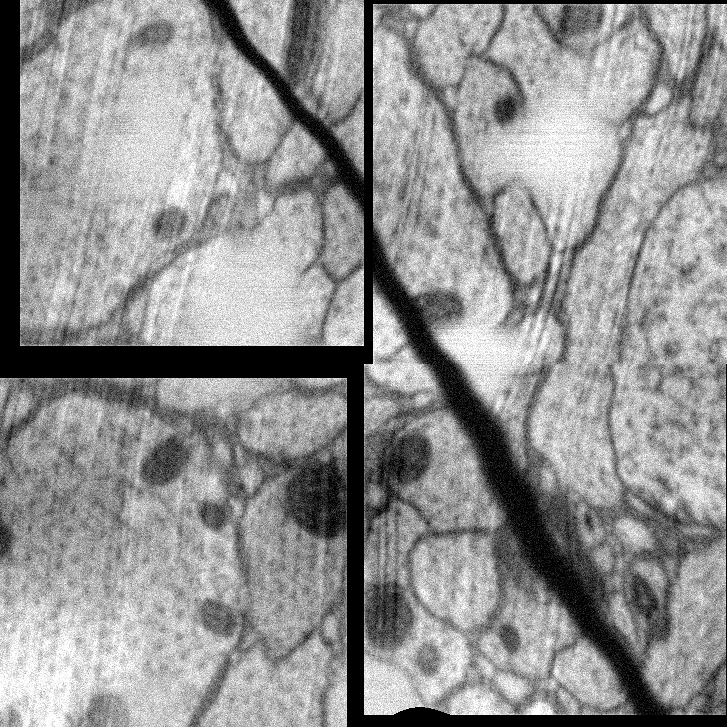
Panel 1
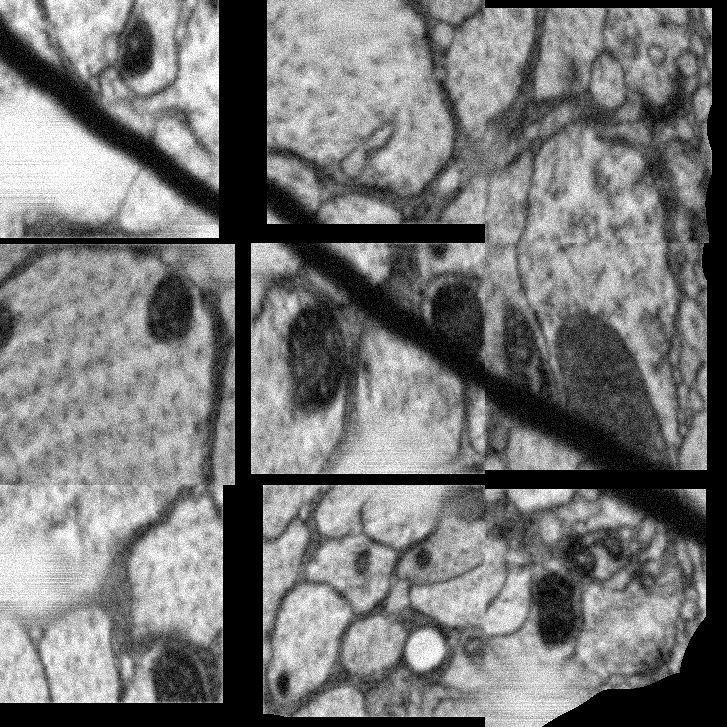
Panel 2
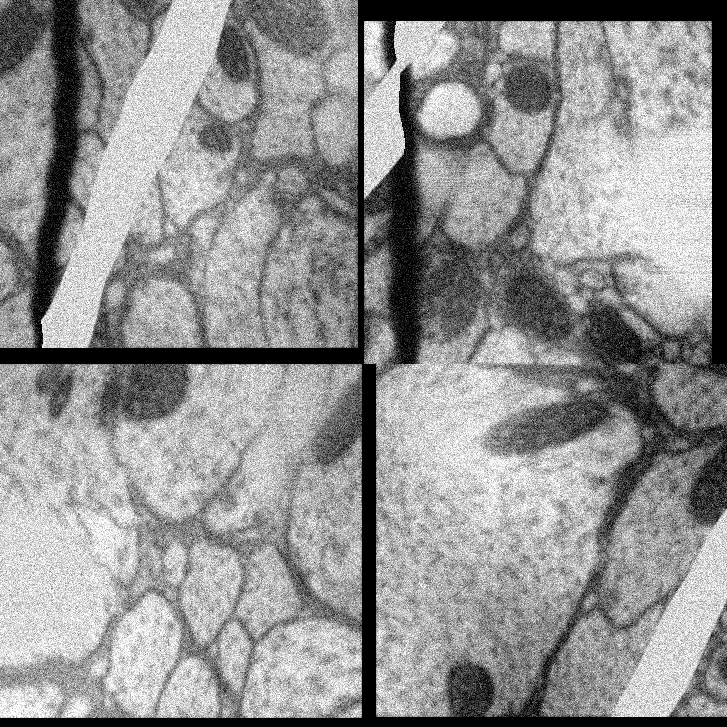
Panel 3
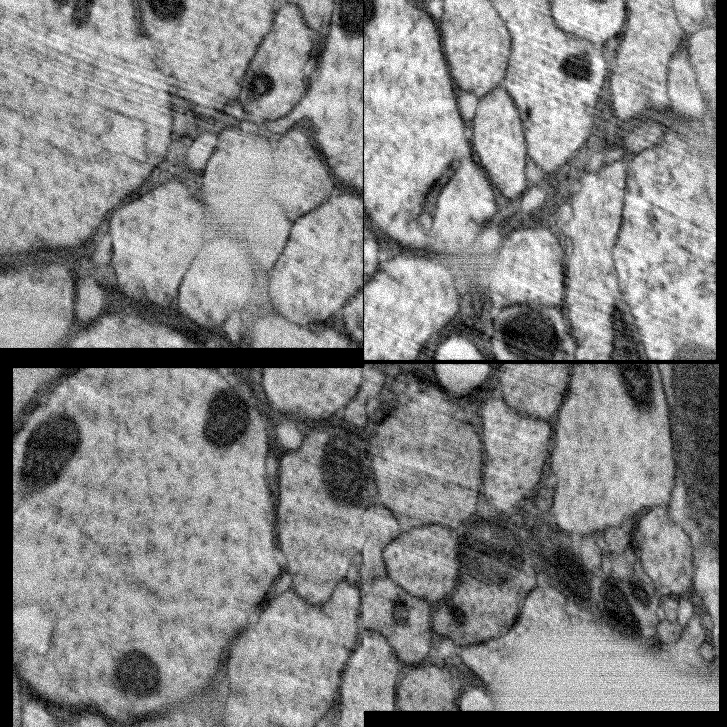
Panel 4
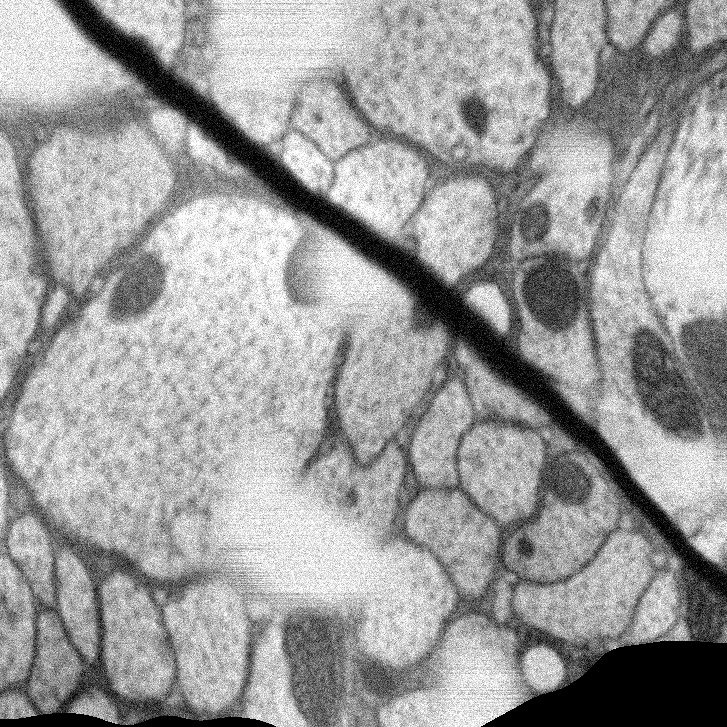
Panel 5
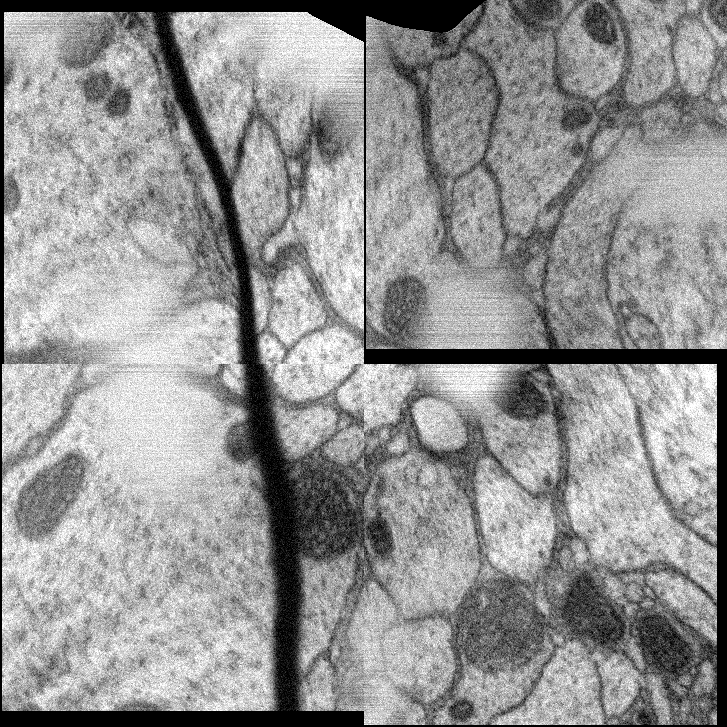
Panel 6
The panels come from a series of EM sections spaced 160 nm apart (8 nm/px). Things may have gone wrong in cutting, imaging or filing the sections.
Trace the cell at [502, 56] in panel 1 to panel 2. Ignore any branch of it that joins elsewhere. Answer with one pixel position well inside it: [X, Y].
[493, 29]

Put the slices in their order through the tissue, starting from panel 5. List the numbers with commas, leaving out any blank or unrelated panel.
5, 2, 4, 3, 6, 1

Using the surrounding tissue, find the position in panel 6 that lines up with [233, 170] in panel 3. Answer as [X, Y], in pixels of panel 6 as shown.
[592, 138]

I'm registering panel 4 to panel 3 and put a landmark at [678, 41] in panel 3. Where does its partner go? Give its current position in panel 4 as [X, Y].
[701, 283]

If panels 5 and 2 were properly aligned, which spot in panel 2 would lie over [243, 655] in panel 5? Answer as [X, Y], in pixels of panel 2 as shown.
[105, 671]

